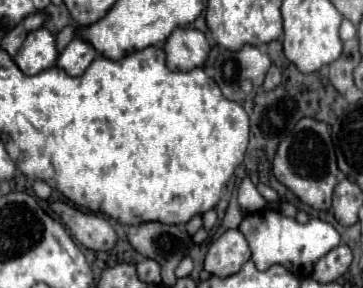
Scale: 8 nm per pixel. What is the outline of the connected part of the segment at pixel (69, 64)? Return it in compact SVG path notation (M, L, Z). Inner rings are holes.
M74 37L68 43L68 47L60 53L58 67L64 69L68 75L78 77L78 75L82 75L88 69L88 65L94 61L96 55L98 55L96 49L86 39Z

